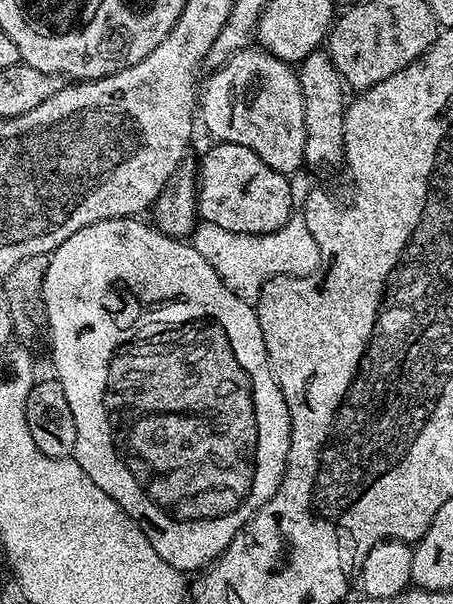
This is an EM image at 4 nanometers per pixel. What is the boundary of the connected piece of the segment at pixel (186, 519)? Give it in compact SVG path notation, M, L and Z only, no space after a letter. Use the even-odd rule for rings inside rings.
M140 218L99 220L82 230L78 230L78 234L70 234L70 238L66 238L66 242L62 242L62 246L58 246L50 253L46 278L44 279L46 336L48 332L49 338L52 339L52 364L56 367L55 379L60 381L62 390L66 394L66 402L70 402L70 414L74 414L74 430L78 430L74 453L74 459L78 462L78 466L82 466L82 470L86 470L86 474L90 478L90 482L94 482L94 486L106 490L106 494L110 494L110 498L114 498L114 502L118 502L118 506L122 506L122 510L126 510L126 514L130 514L130 518L144 531L146 538L150 538L150 546L154 546L154 550L165 562L170 562L170 566L174 566L182 574L189 574L188 572L196 574L207 568L213 560L224 553L226 546L230 546L234 534L238 534L238 530L242 530L246 521L278 490L284 477L286 458L290 450L290 414L286 406L286 398L274 378L272 367L268 361L266 342L262 342L262 326L258 326L255 307L249 301L238 298L238 294L234 294L234 290L230 290L230 286L226 286L226 282L222 282L222 278L218 278L218 274L214 274L214 266L210 266L210 262L206 262L206 258L202 258L202 254L198 254L198 250L194 250L191 242L185 242L174 236L167 236L165 232L161 232L151 223L148 223L149 225L143 224L142 221L143 219Z

